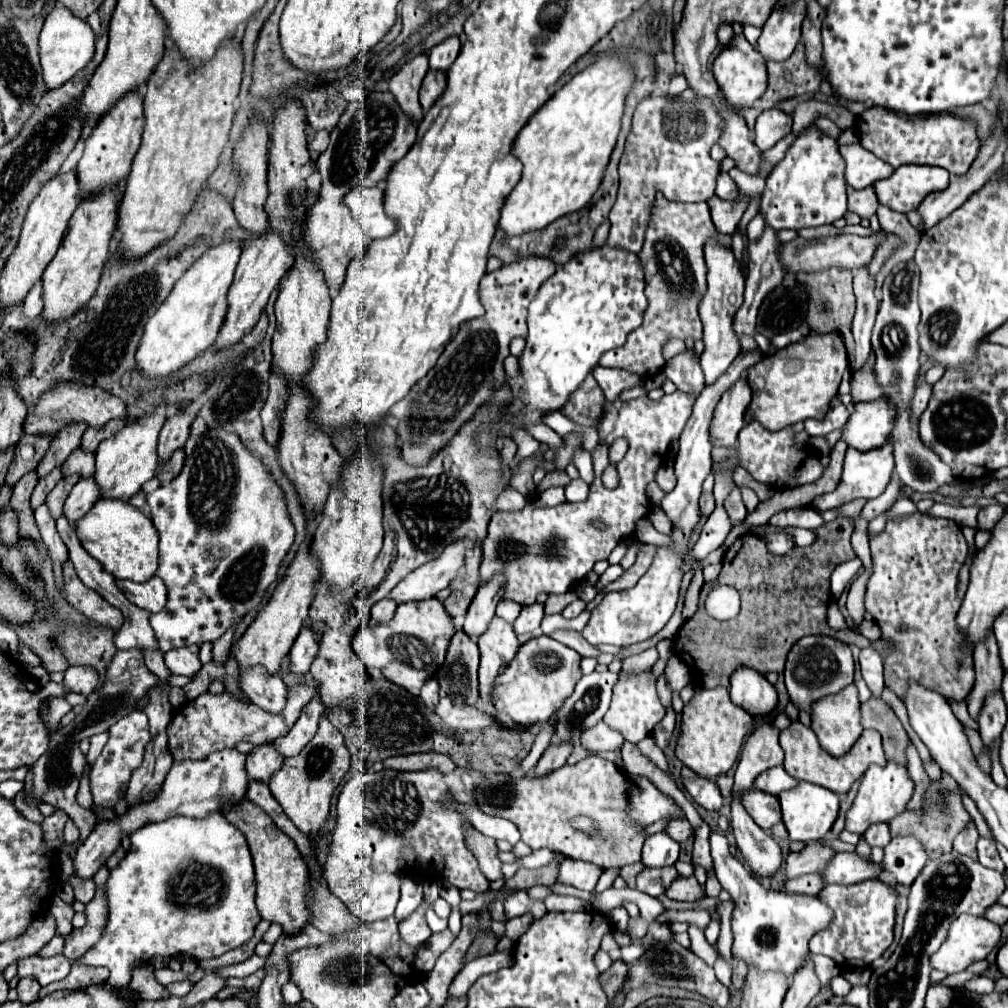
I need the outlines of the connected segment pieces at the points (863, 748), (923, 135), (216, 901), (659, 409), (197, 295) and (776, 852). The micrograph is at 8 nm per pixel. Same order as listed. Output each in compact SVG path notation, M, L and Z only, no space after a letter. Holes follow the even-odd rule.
M792 722L788 728L784 728L780 732L780 744L784 748L784 770L796 778L796 780L806 780L818 786L824 786L836 794L846 794L852 786L854 780L862 778L862 774L866 772L866 768L870 764L886 764L886 756L884 756L884 748L882 748L882 738L878 730L864 730L862 736L856 740L856 744L850 748L850 752L846 752L840 758L830 756L828 752L824 752L818 746L818 738L816 734L804 726L802 722Z
M868 108L858 120L860 144L886 160L892 168L902 164L930 164L946 168L950 174L964 174L974 162L982 142L976 132L974 120L964 120L952 112L938 112L926 118L908 120L888 112L886 108Z
M210 812L204 818L172 816L164 822L148 822L130 834L128 854L106 880L106 928L80 962L106 966L110 970L110 988L118 992L130 986L136 962L148 962L154 956L172 958L178 954L188 954L196 960L218 958L250 940L256 924L262 920L254 904L254 888L254 868L246 838L222 814Z
M676 390L674 394L664 394L660 400L650 400L648 396L644 398L636 398L636 400L628 400L628 402L612 402L604 406L604 418L598 426L598 434L600 434L600 446L592 452L592 460L594 460L594 474L596 480L590 486L590 494L584 502L578 504L570 504L564 502L560 506L554 508L534 508L532 504L526 504L524 510L510 514L510 512L496 512L492 516L492 522L488 526L488 536L484 540L484 560L480 566L480 582L486 582L490 576L502 572L506 576L506 584L504 584L504 598L512 598L520 604L534 604L536 596L540 592L548 592L548 594L564 594L568 592L572 586L580 584L586 576L586 572L592 570L592 566L598 560L606 560L610 556L610 552L614 550L616 542L622 538L630 538L634 536L636 530L636 522L648 514L648 496L646 496L646 484L654 480L654 472L658 470L658 466L662 464L662 460L668 454L668 446L670 442L680 436L686 420L692 414L692 406L694 406L694 396L684 394L680 390ZM616 438L626 438L628 440L628 452L626 456L616 464L616 472L618 472L618 488L608 490L602 484L602 472L606 470L606 466L610 464L608 458L608 448L612 446L612 442ZM594 520L600 520L604 524L604 528L596 528L592 526Z
M224 240L222 244L208 248L174 284L170 296L148 320L142 342L136 352L136 362L144 376L148 376L150 380L164 378L174 370L180 370L186 362L190 362L202 350L214 344L228 310L226 296L242 248L244 246L238 240Z
M740 800L732 802L732 820L730 820L738 850L744 858L744 864L760 878L772 878L782 868L782 852L772 836L768 836L742 808Z

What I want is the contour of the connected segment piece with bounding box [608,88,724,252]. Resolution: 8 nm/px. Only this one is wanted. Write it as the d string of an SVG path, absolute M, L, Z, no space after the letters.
M686 88L678 96L646 96L640 100L626 150L620 158L620 188L616 204L610 210L610 246L640 252L656 192L660 190L672 202L704 202L714 196L720 162L710 158L710 148L720 140L724 120L712 100Z

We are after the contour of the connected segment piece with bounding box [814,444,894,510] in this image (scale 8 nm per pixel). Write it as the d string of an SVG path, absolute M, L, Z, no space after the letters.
M884 444L884 446L868 450L868 452L848 448L846 450L846 460L844 460L844 472L842 472L842 480L840 480L838 488L832 494L818 496L814 500L814 506L820 508L820 510L832 510L832 508L838 508L838 506L846 504L846 502L850 502L850 500L856 500L856 498L866 498L866 500L876 498L888 486L892 470L894 470L894 456L892 456L890 444Z

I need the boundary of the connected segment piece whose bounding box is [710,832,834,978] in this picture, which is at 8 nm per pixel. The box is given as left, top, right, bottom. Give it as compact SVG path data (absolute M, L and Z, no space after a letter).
M710 834L710 852L714 858L716 876L726 892L730 892L734 900L732 914L732 932L734 946L732 954L746 964L754 964L762 970L784 972L788 978L802 966L804 952L808 952L808 940L818 932L828 928L834 918L834 912L822 902L818 894L800 894L788 892L784 886L766 888L762 886L752 872L736 860L728 850L728 840L724 834Z

